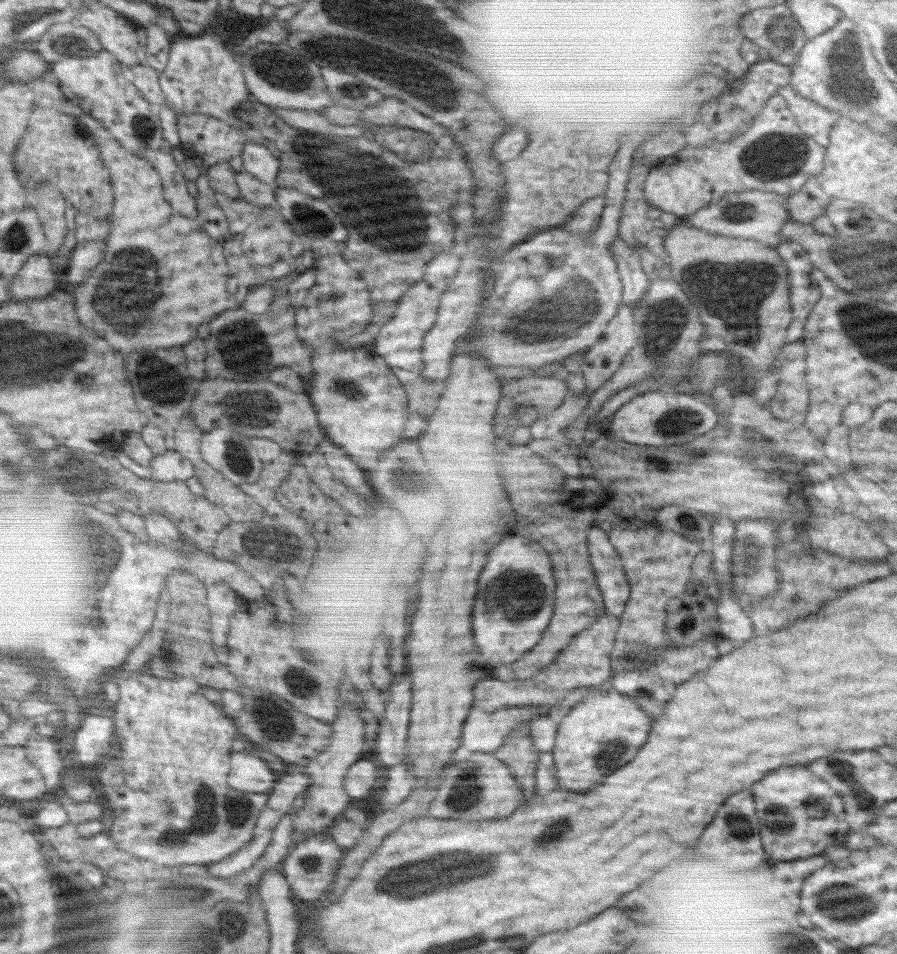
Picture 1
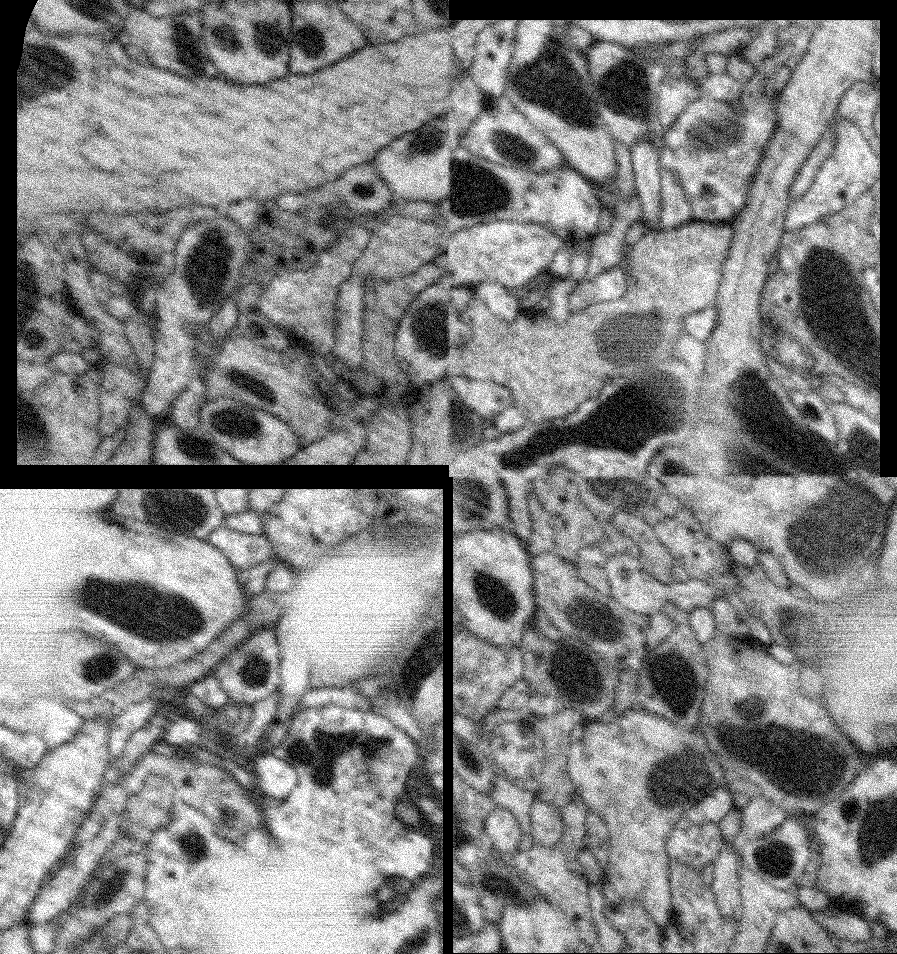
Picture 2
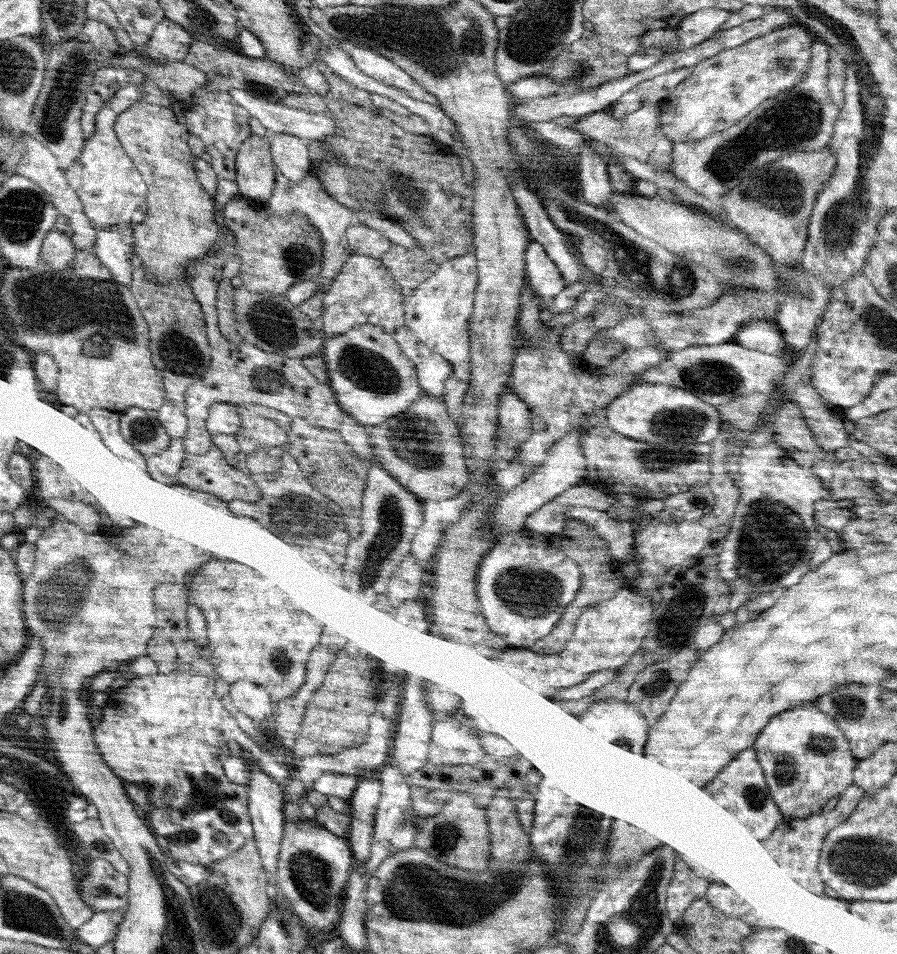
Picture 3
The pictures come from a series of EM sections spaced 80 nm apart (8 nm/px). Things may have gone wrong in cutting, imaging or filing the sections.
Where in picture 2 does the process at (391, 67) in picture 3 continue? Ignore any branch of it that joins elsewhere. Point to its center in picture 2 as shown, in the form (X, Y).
(814, 411)

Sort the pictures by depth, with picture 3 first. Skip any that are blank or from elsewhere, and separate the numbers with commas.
3, 2, 1

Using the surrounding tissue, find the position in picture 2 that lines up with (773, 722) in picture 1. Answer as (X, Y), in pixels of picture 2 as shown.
(239, 126)

